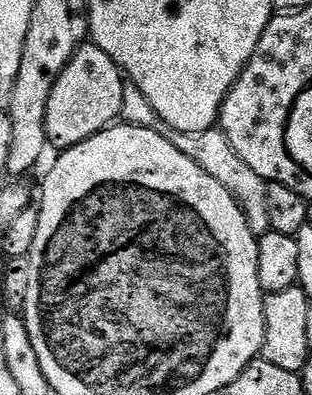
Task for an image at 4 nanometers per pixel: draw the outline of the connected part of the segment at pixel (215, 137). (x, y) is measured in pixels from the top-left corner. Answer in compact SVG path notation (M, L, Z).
M131 83L125 84L120 116L123 124L142 127L146 131L154 131L154 135L162 135L162 139L166 139L166 143L174 143L174 147L178 147L182 155L194 159L194 163L198 163L198 167L202 167L206 175L218 179L218 183L222 183L222 187L226 187L226 191L230 191L230 195L234 195L234 199L240 204L240 210L246 215L246 223L250 223L250 231L254 236L259 239L262 235L272 232L266 200L268 182L238 156L238 151L234 151L234 147L230 147L230 139L226 139L220 128L213 127L206 131L187 133L178 131L178 127L170 127L170 123L166 123L166 119L162 119L162 115L158 115L158 111L150 107L150 99L146 99L146 95L142 95L142 91L138 91L138 87Z

